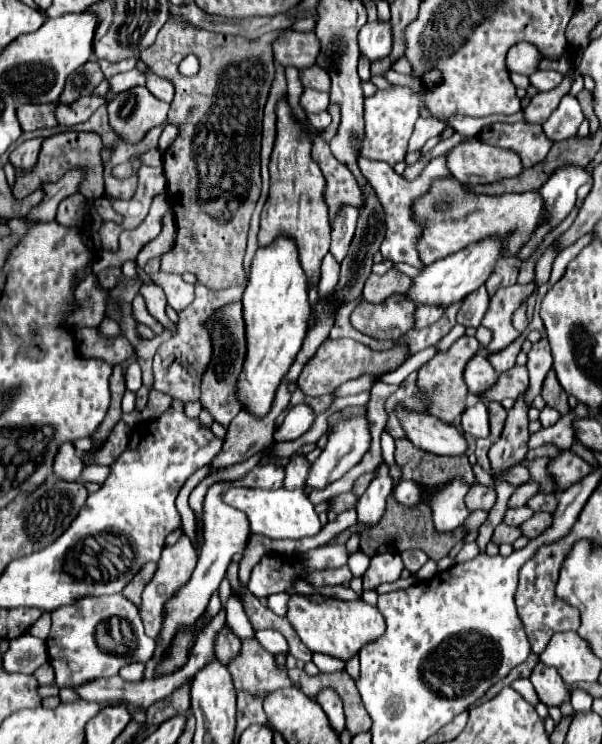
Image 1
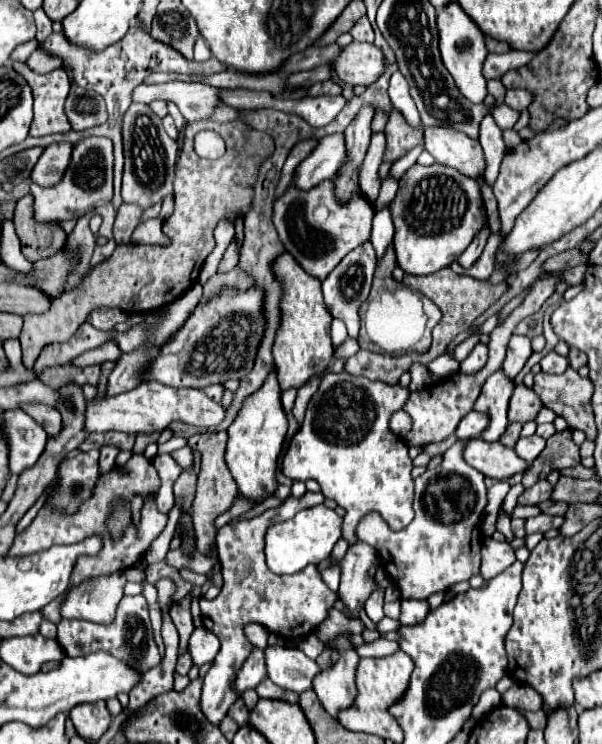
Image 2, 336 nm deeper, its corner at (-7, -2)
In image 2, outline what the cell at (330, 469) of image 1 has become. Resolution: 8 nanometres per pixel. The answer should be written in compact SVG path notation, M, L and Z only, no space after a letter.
M306 493L302 499L294 499L292 495L278 509L268 509L252 519L238 519L226 523L216 537L218 559L224 575L224 587L214 599L200 599L202 623L208 631L212 631L220 639L220 651L204 677L202 687L202 711L210 719L210 723L220 725L222 717L228 713L230 705L240 697L234 689L236 673L252 653L254 645L244 635L246 623L260 623L268 633L278 633L284 639L298 639L316 631L316 627L328 617L328 609L338 599L338 593L330 591L322 581L320 573L314 565L310 569L302 569L296 575L274 575L266 569L264 559L264 535L266 529L274 523L282 523L292 519L298 511L310 509L324 503L322 493Z

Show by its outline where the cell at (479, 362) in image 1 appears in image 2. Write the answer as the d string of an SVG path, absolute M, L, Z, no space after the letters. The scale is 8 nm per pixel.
M516 385L514 393L512 393L512 399L510 399L508 419L518 421L518 423L534 421L540 407L542 407L542 401L532 389L528 389L526 385Z

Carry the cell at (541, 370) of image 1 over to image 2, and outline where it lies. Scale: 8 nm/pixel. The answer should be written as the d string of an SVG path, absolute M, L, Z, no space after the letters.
M552 351L540 361L540 365L542 365L544 373L564 373L568 369L568 359L558 355L556 351Z

